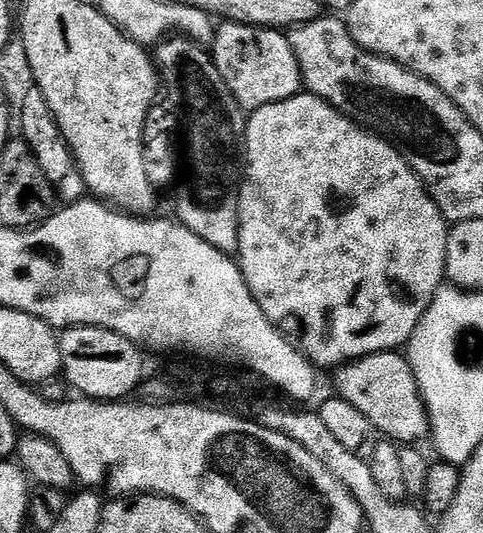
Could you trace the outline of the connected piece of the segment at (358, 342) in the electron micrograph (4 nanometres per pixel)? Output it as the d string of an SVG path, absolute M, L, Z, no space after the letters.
M299 92L296 97L276 104L264 104L264 108L249 115L244 139L244 173L242 191L238 194L238 215L240 244L236 261L256 304L260 304L264 316L268 316L273 326L292 335L298 349L318 368L337 368L364 358L367 354L394 352L405 347L416 324L432 304L446 278L448 223L440 208L431 200L430 191L423 186L421 178L385 138L359 126L353 118L341 114L335 106L330 106L324 99L309 92Z

